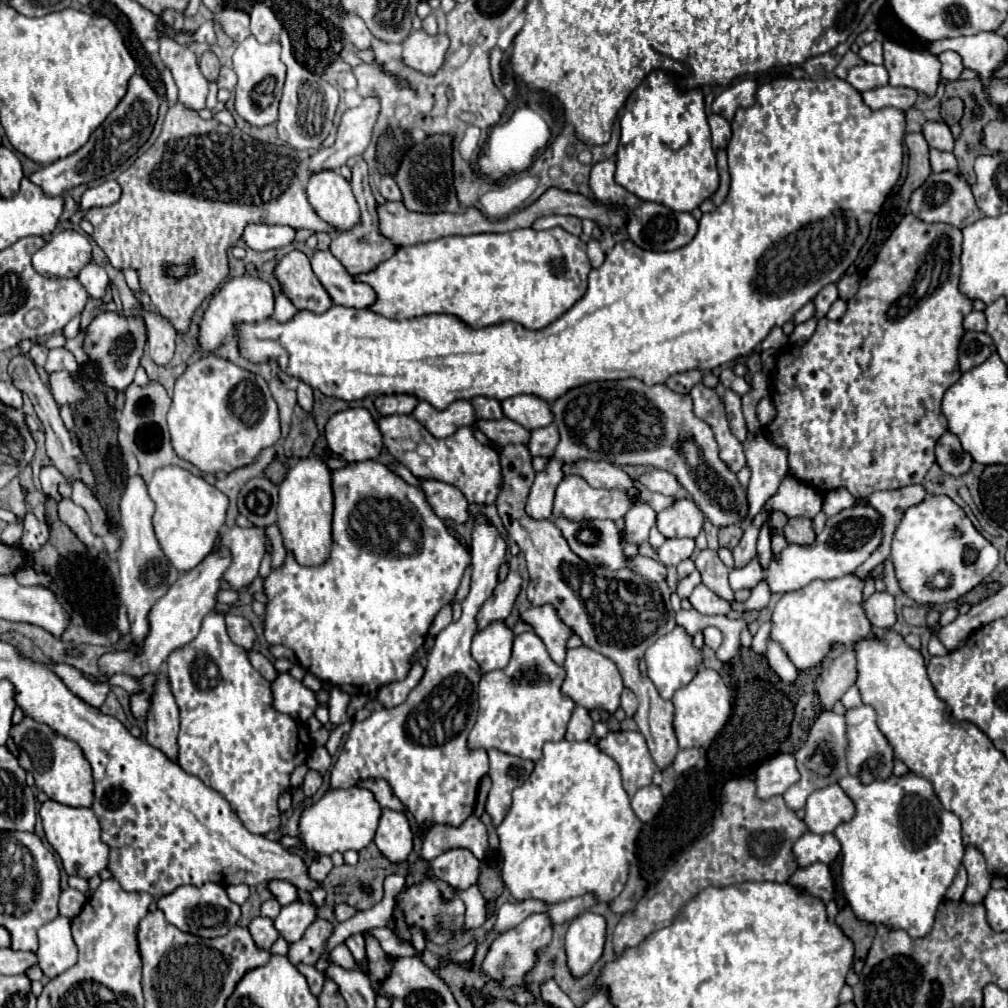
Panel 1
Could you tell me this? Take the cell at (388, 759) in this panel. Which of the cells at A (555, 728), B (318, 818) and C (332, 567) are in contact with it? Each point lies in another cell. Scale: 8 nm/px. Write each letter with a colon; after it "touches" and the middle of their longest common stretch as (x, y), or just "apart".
A: touches (476, 719)
B: touches (344, 788)
C: touches (470, 555)

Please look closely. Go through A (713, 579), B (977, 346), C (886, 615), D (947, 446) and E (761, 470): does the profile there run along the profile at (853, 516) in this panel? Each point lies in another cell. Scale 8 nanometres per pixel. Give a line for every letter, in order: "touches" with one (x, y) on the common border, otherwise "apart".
A: touches (729, 580)
B: apart
C: apart
D: apart
E: apart

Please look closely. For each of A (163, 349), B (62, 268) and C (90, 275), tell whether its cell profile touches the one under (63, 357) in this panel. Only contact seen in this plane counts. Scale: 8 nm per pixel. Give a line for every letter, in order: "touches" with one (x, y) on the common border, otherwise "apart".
A: apart
B: apart
C: apart

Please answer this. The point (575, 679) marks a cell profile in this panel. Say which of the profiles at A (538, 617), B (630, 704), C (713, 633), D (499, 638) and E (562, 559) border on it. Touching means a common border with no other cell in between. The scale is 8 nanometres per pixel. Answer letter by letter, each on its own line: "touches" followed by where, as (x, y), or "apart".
A: touches (565, 657)
B: touches (620, 696)
C: apart
D: apart
E: touches (609, 659)

